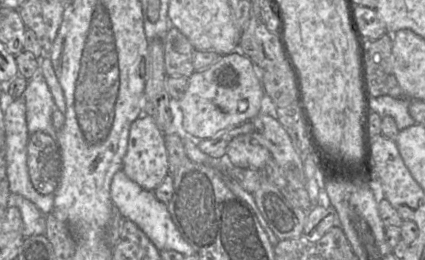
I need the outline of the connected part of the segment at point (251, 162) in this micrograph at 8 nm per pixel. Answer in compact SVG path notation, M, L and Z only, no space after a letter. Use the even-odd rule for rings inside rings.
M257 131L236 136L227 146L226 156L233 166L260 170L271 154Z

